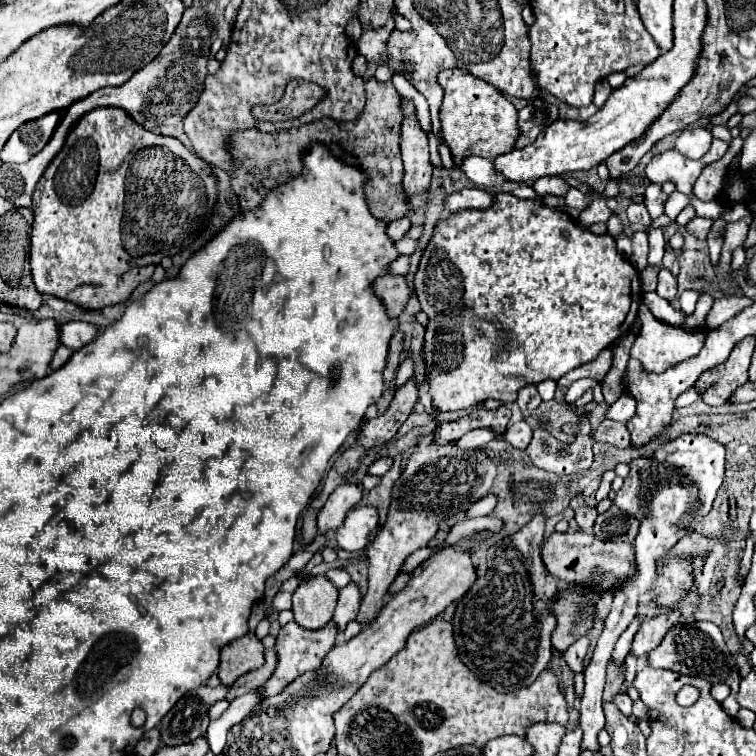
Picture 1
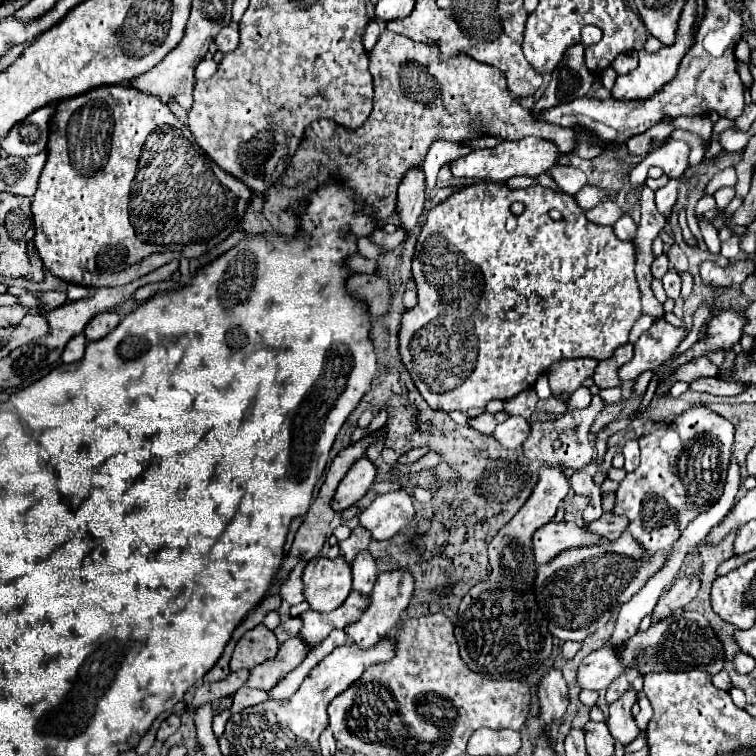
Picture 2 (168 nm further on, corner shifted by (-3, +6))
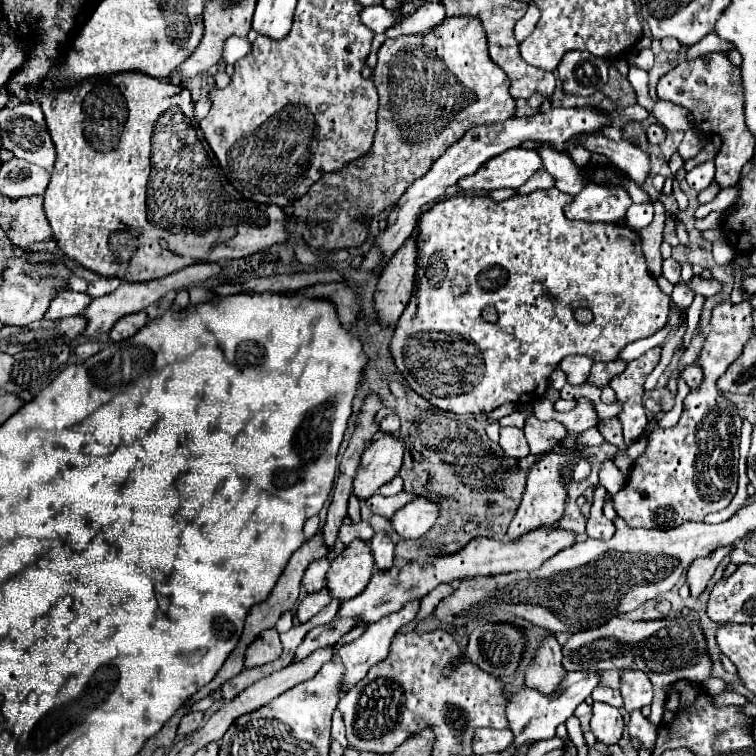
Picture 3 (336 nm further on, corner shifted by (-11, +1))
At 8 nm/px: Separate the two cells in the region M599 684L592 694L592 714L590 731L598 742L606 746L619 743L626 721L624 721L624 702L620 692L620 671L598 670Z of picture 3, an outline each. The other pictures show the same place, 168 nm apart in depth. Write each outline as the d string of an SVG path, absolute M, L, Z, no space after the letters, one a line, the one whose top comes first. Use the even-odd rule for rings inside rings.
M598 670L598 677L599 684L592 694L594 701L608 703L623 709L624 702L620 692L620 671Z
M600 701L594 702L590 715L590 731L595 734L598 742L606 746L619 743L626 727L623 709Z

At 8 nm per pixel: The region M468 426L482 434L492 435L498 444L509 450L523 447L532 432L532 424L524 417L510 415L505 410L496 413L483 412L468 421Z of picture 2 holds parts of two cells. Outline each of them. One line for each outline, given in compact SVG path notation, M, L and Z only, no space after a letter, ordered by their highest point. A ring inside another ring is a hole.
M500 410L496 413L483 412L479 416L475 416L468 421L468 426L482 434L492 435L497 428L498 424L502 424L505 420L509 419L510 414L505 410Z
M510 415L509 419L498 424L492 436L497 439L498 444L509 450L523 447L525 440L531 435L532 424L524 417Z

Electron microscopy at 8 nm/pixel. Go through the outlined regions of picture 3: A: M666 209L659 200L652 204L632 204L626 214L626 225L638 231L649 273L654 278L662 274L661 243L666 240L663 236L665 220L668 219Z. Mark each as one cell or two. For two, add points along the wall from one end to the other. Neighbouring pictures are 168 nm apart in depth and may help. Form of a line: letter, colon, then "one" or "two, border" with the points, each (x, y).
A: two, border (652, 204), (653, 216), (651, 222), (638, 231)

